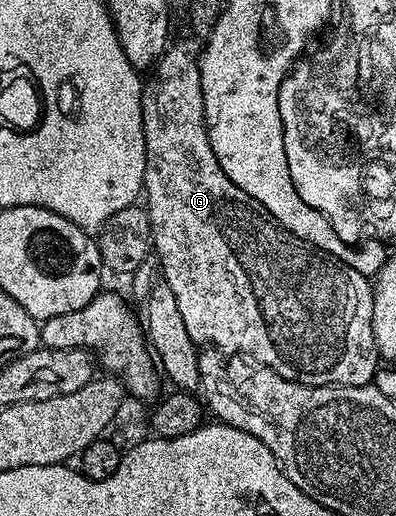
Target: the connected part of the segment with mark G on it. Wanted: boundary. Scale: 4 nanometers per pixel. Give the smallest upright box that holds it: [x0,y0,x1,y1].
[141,39,379,388]

